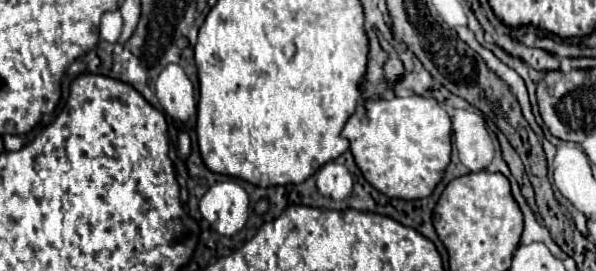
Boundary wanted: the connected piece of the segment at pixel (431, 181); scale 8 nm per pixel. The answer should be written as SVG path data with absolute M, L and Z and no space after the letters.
M422 95L394 97L390 101L362 101L342 129L342 137L350 141L350 151L364 179L386 197L396 199L424 199L434 191L450 163L450 135L452 123L448 113L438 105L438 101Z

